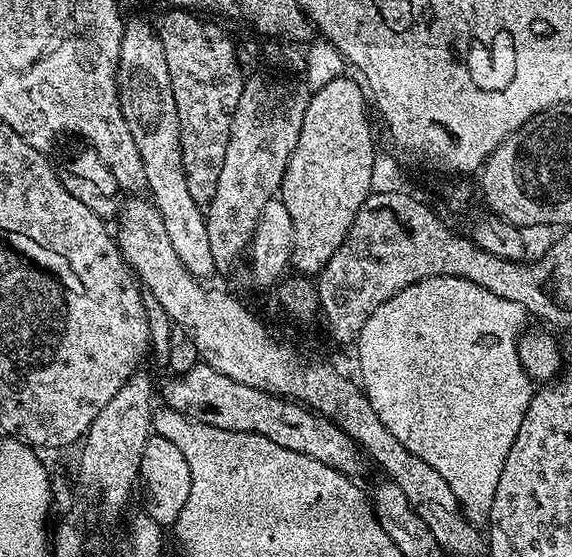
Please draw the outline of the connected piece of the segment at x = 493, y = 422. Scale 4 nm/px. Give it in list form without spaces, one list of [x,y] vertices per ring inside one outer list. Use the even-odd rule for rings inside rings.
[[[439,275],[433,279],[423,279],[417,283],[412,283],[406,289],[399,291],[394,297],[390,297],[362,325],[358,336],[360,343],[360,375],[359,382],[362,384],[364,394],[368,396],[370,405],[374,405],[374,413],[426,465],[434,465],[442,477],[454,489],[454,497],[458,497],[460,506],[463,507],[465,515],[473,521],[483,520],[490,513],[490,505],[494,501],[494,489],[498,489],[498,477],[502,477],[502,465],[506,465],[506,453],[510,453],[510,445],[514,445],[514,437],[518,437],[518,425],[522,425],[522,417],[526,417],[526,409],[532,400],[534,390],[533,380],[529,379],[528,374],[524,372],[524,366],[520,364],[520,353],[518,344],[522,334],[520,326],[526,320],[526,312],[522,305],[515,304],[514,301],[503,300],[494,293],[490,293],[485,287],[459,279],[449,275]]]

